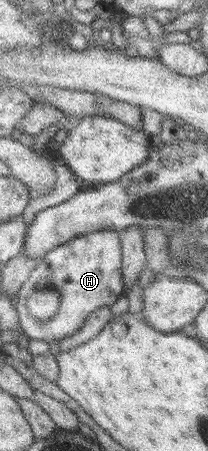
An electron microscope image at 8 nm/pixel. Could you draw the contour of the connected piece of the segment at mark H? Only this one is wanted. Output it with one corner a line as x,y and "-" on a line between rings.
106,230
106,231
98,231
91,234
85,234
84,236
79,236
60,247
57,247
54,251
50,252
45,258
42,259
40,265
38,265
38,269
35,269
34,273
30,280
24,284
23,290
19,293
19,302
17,305
19,306
21,323
23,329
30,337
30,339
42,340
45,342
58,341
59,343
68,339
68,337
72,337
79,333
84,325
88,323
88,317
91,317
98,309
104,309
104,307
112,307
120,297
126,295
126,284
124,279
124,264
125,264
125,255
123,248
123,233
116,230

